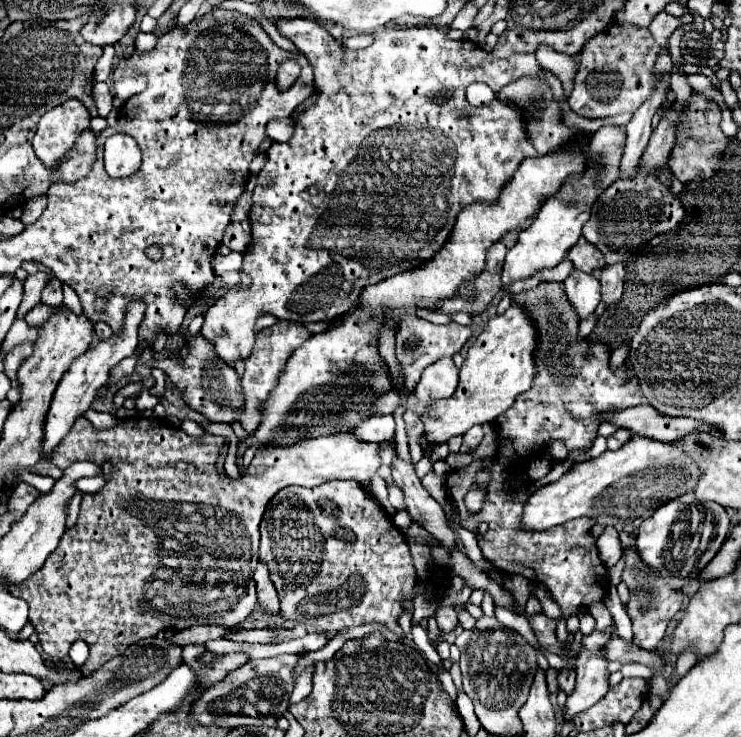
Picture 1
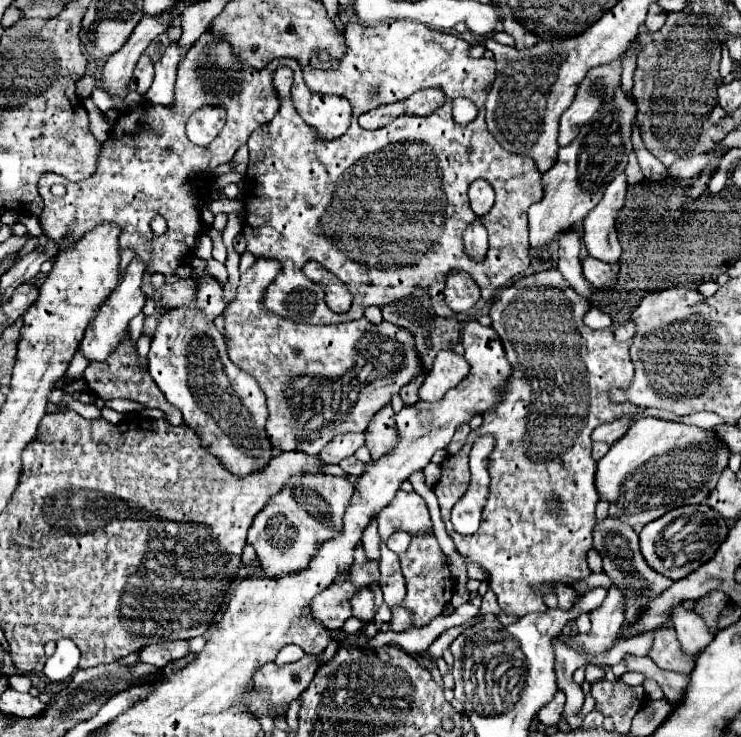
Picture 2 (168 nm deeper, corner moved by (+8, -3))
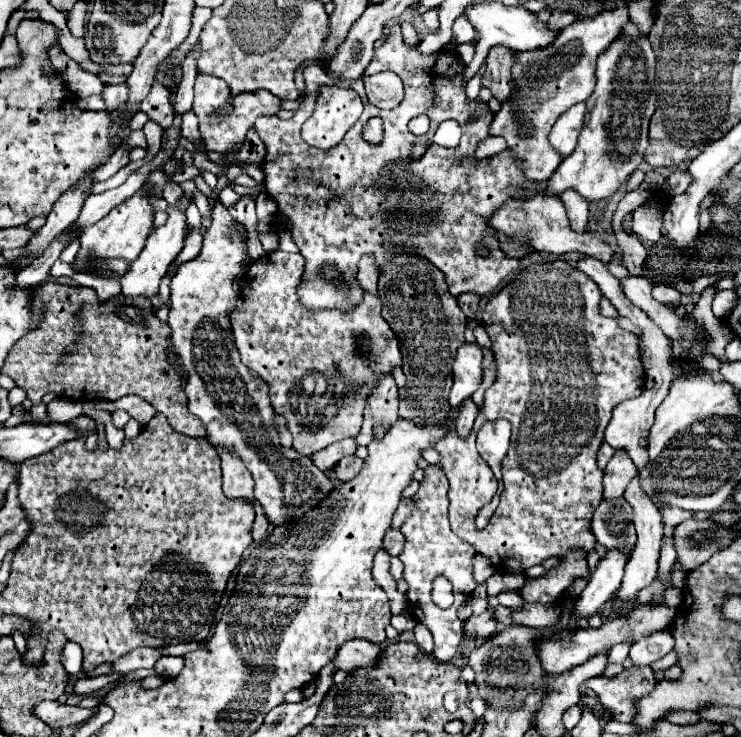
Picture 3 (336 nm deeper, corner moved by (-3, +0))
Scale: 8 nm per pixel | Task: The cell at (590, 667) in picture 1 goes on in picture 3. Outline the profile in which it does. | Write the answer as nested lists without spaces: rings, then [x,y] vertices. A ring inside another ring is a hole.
[[[632,478],[630,484],[626,486],[624,490],[624,498],[626,502],[632,506],[634,510],[634,518],[632,518],[632,524],[638,532],[638,542],[632,550],[632,556],[626,564],[626,574],[624,574],[624,580],[622,580],[622,586],[620,586],[620,592],[618,592],[618,598],[614,602],[614,610],[622,608],[626,602],[630,602],[644,586],[648,586],[656,574],[658,574],[658,558],[660,558],[660,546],[662,546],[662,536],[664,536],[664,526],[662,526],[662,516],[658,512],[658,508],[652,504],[652,500],[648,498],[648,494],[644,494],[644,488],[640,486],[638,478]]]

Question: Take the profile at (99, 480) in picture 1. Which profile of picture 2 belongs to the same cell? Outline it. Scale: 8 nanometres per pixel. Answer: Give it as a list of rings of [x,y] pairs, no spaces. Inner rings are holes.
[[[135,261],[127,267],[123,281],[117,285],[117,289],[113,289],[113,293],[103,301],[97,317],[93,319],[93,323],[89,325],[89,329],[85,331],[85,337],[79,345],[79,353],[87,359],[87,361],[105,361],[109,357],[109,353],[113,353],[113,349],[117,349],[117,345],[121,345],[121,341],[127,337],[127,329],[129,323],[135,315],[141,313],[143,305],[145,305],[145,295],[141,293],[141,277],[145,271],[145,263]]]

